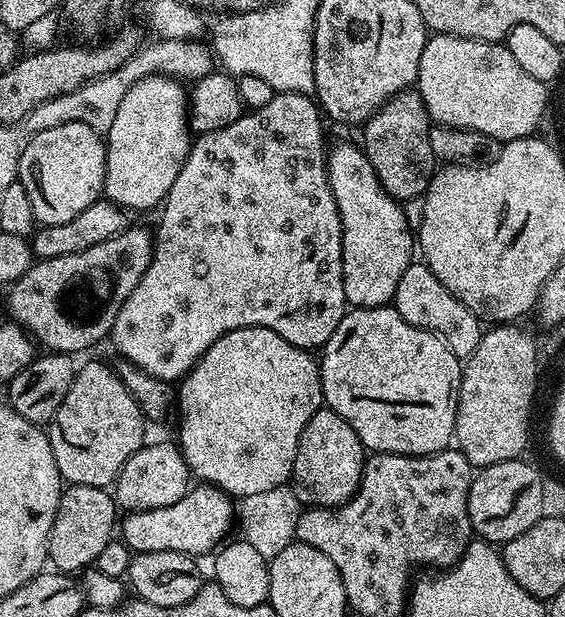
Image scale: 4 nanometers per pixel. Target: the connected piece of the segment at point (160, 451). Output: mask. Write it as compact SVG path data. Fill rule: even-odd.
M175 442L151 443L138 448L134 457L126 461L114 484L117 508L125 512L166 509L166 505L174 505L174 501L182 501L182 497L190 490L190 482L188 483L190 472L179 446Z

